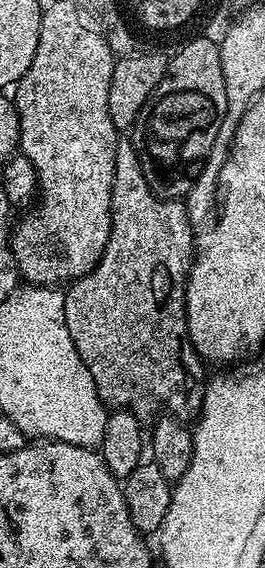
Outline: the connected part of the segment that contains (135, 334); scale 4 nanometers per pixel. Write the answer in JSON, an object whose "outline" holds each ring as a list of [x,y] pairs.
{"outline":[[[118,139],[115,150],[115,178],[111,194],[111,234],[107,238],[107,246],[97,265],[87,275],[72,281],[65,292],[65,317],[67,318],[67,330],[71,330],[71,342],[75,342],[75,350],[79,350],[79,358],[83,358],[87,370],[91,370],[91,378],[95,378],[99,398],[105,404],[106,409],[124,410],[133,413],[138,418],[146,418],[145,416],[153,418],[164,410],[186,422],[192,421],[200,413],[201,403],[205,400],[206,365],[191,342],[185,313],[185,283],[189,277],[189,267],[192,266],[195,259],[193,224],[189,220],[192,220],[191,213],[186,210],[180,199],[166,200],[156,196],[151,190],[151,186],[147,186],[147,178],[143,178],[143,166],[139,166],[139,154],[135,154],[132,139]]]}

